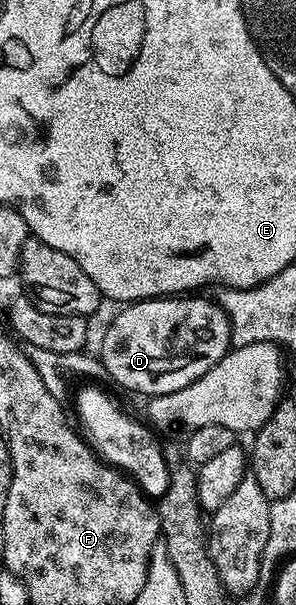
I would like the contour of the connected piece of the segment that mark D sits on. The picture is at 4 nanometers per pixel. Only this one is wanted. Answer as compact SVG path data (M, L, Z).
M159 297L125 304L102 335L100 358L111 380L145 397L192 385L231 350L230 323L213 298Z

